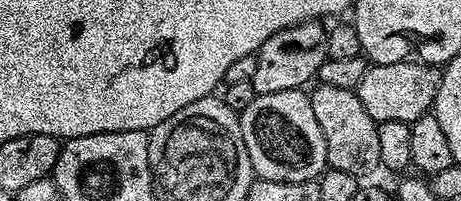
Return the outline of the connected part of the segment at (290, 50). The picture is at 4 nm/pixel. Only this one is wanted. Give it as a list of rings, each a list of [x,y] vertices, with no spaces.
[[[321,20],[305,21],[299,25],[284,27],[284,31],[276,31],[276,35],[264,39],[256,54],[256,75],[252,75],[250,80],[256,93],[275,93],[309,86],[317,78],[320,66],[328,59],[327,32],[327,26]]]

